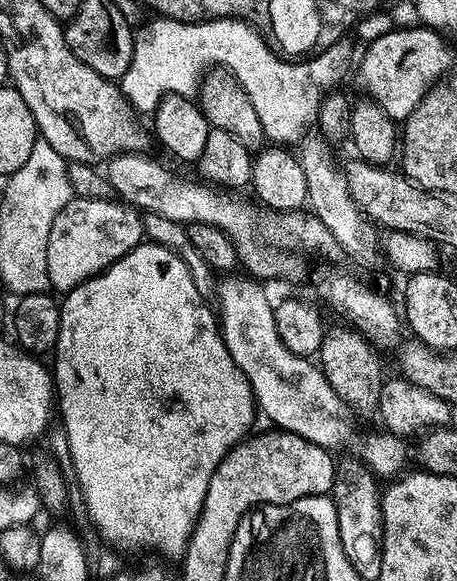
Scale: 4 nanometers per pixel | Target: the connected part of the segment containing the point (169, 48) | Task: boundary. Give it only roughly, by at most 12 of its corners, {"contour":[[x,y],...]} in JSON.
{"contour":[[153,18],[119,87],[152,113],[229,69],[297,146],[349,68],[342,38],[292,64],[244,20]]}

